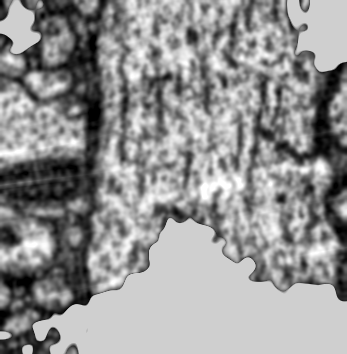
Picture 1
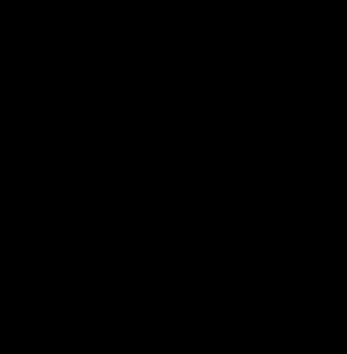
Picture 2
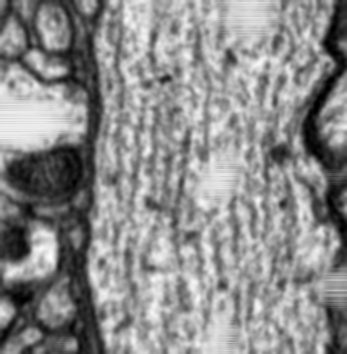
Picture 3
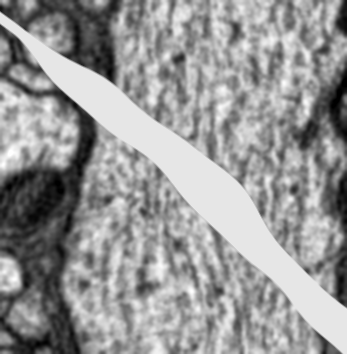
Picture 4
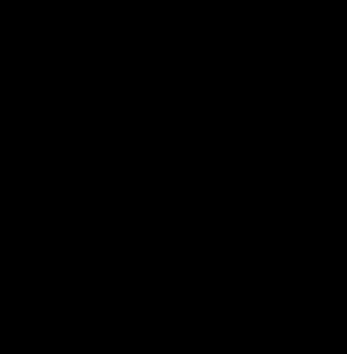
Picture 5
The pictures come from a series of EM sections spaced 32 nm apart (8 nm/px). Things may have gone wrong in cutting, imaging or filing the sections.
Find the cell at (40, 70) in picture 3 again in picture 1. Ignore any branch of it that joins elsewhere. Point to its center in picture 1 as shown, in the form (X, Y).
(48, 85)

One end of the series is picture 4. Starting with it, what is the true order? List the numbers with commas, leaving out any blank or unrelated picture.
4, 3, 1

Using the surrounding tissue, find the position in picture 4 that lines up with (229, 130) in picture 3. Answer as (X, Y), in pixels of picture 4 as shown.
(239, 109)

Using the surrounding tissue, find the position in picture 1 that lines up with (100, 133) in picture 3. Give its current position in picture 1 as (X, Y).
(100, 148)

